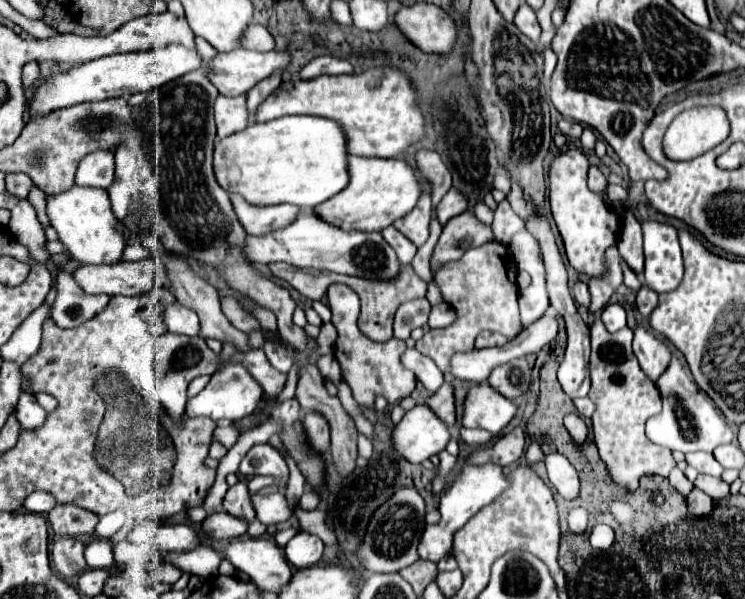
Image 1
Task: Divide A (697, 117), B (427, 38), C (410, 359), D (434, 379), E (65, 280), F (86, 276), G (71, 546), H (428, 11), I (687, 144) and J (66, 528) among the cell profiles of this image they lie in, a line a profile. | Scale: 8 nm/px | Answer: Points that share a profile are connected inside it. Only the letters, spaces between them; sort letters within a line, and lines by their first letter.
A I
B H
C D
E
F
G
J

